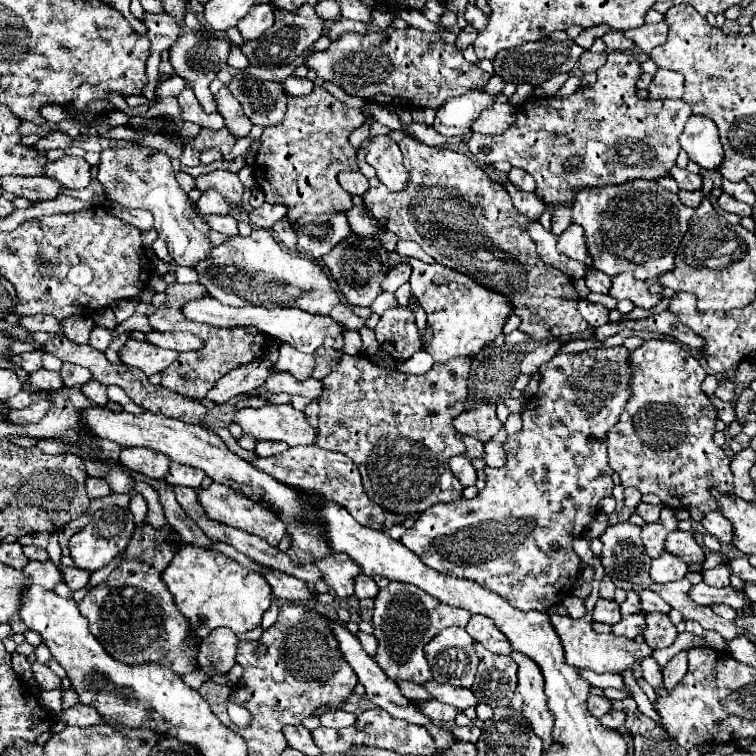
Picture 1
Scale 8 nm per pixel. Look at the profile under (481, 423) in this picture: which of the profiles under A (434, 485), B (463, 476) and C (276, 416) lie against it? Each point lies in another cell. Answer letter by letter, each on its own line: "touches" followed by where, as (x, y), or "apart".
A: touches (454, 426)
B: apart
C: apart

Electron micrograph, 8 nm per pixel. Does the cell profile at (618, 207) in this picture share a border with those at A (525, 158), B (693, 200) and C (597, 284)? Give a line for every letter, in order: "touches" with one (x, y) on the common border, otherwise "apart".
A: touches (610, 184)
B: touches (685, 204)
C: touches (601, 272)

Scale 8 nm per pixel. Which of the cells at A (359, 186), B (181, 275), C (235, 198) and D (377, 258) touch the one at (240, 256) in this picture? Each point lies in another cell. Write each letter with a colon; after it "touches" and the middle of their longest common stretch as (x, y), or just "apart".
A: apart
B: touches (197, 274)
C: apart
D: touches (331, 279)

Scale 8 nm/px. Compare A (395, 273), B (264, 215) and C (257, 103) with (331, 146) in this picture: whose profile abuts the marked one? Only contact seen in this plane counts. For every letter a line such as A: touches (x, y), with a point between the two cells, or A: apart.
A: apart
B: touches (278, 203)
C: touches (284, 114)

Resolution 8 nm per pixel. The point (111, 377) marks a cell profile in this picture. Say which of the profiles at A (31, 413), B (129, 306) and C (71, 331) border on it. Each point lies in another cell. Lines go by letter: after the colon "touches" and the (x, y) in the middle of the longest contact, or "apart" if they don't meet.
A: apart
B: apart
C: touches (73, 341)

